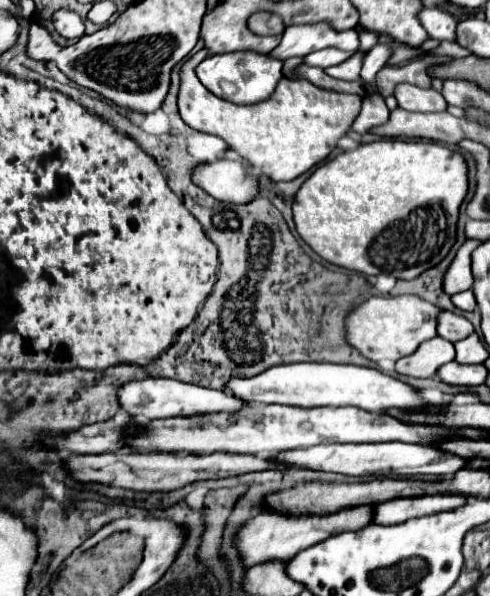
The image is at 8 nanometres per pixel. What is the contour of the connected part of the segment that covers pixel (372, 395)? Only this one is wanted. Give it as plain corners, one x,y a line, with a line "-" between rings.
291,363
269,367
255,377
235,377
225,383
227,391
245,403
275,403
291,407
359,407
363,411
381,413
397,407
415,411
425,403
413,387
407,383
383,375
377,369
357,365
333,365
333,363

